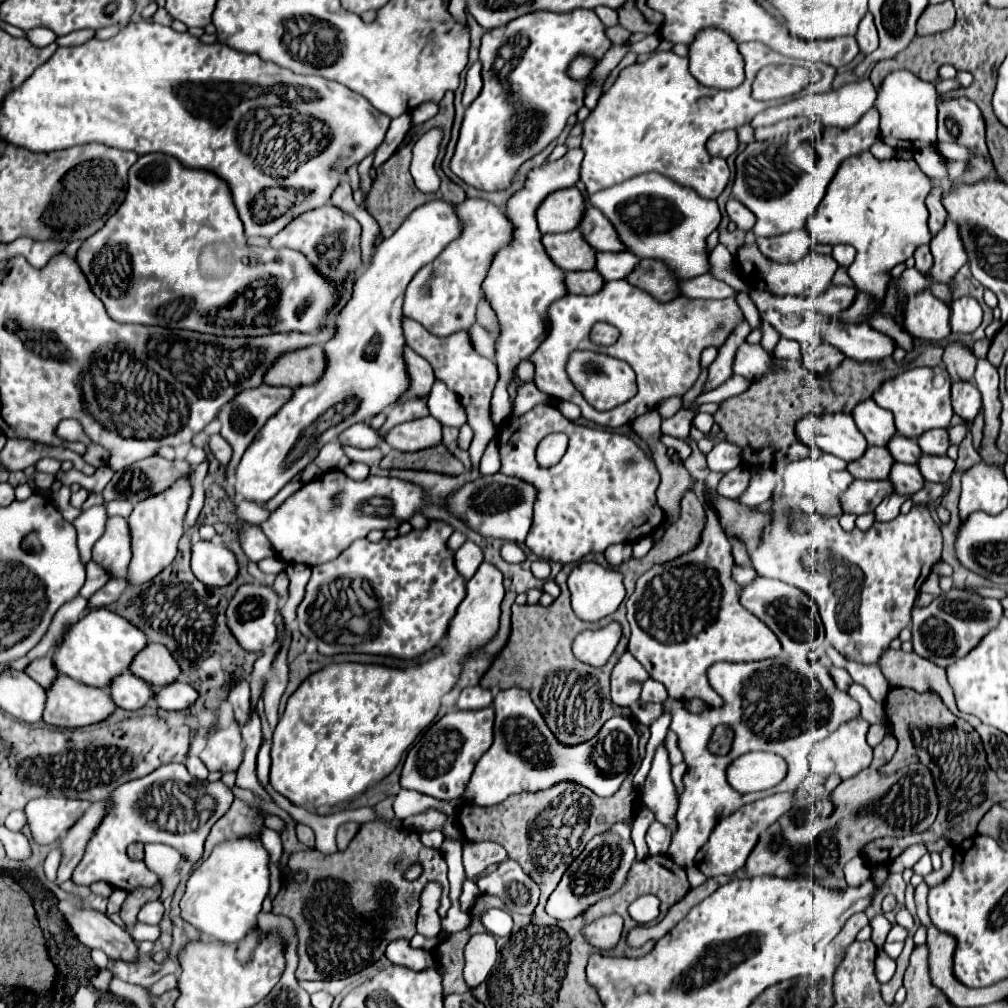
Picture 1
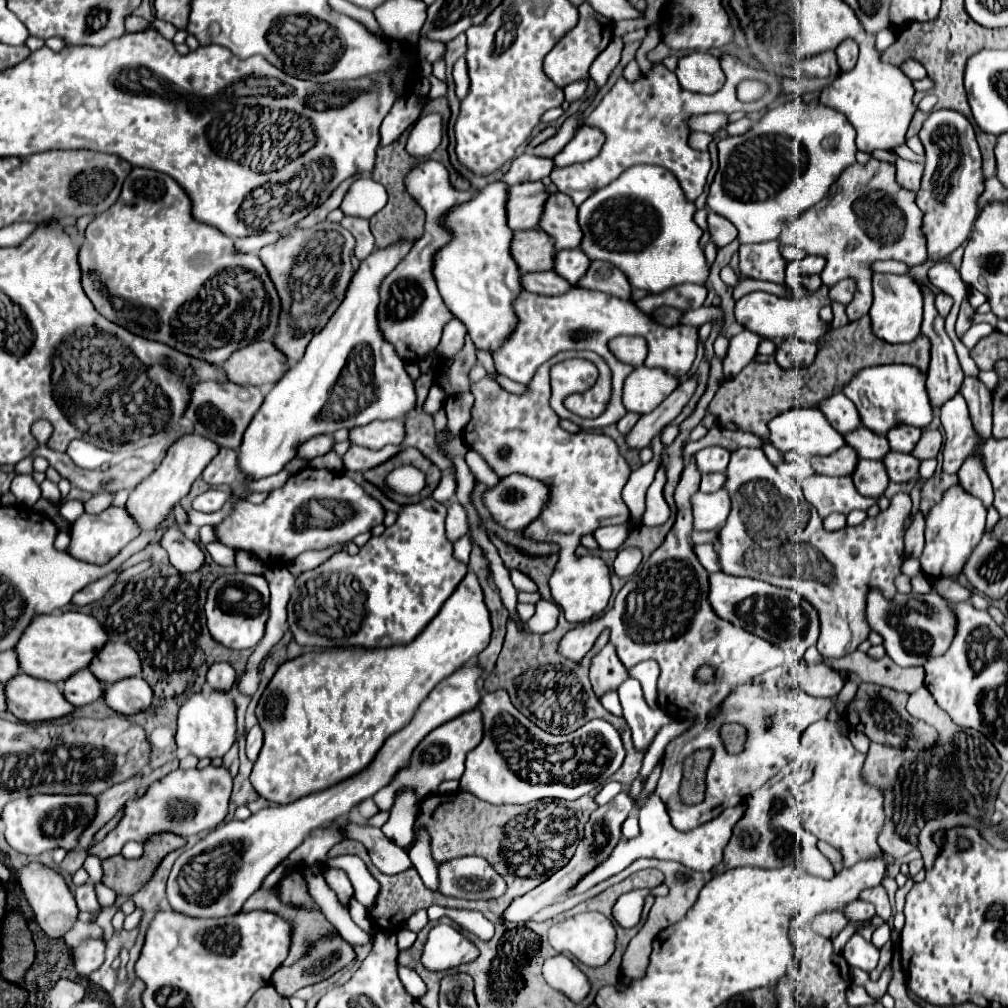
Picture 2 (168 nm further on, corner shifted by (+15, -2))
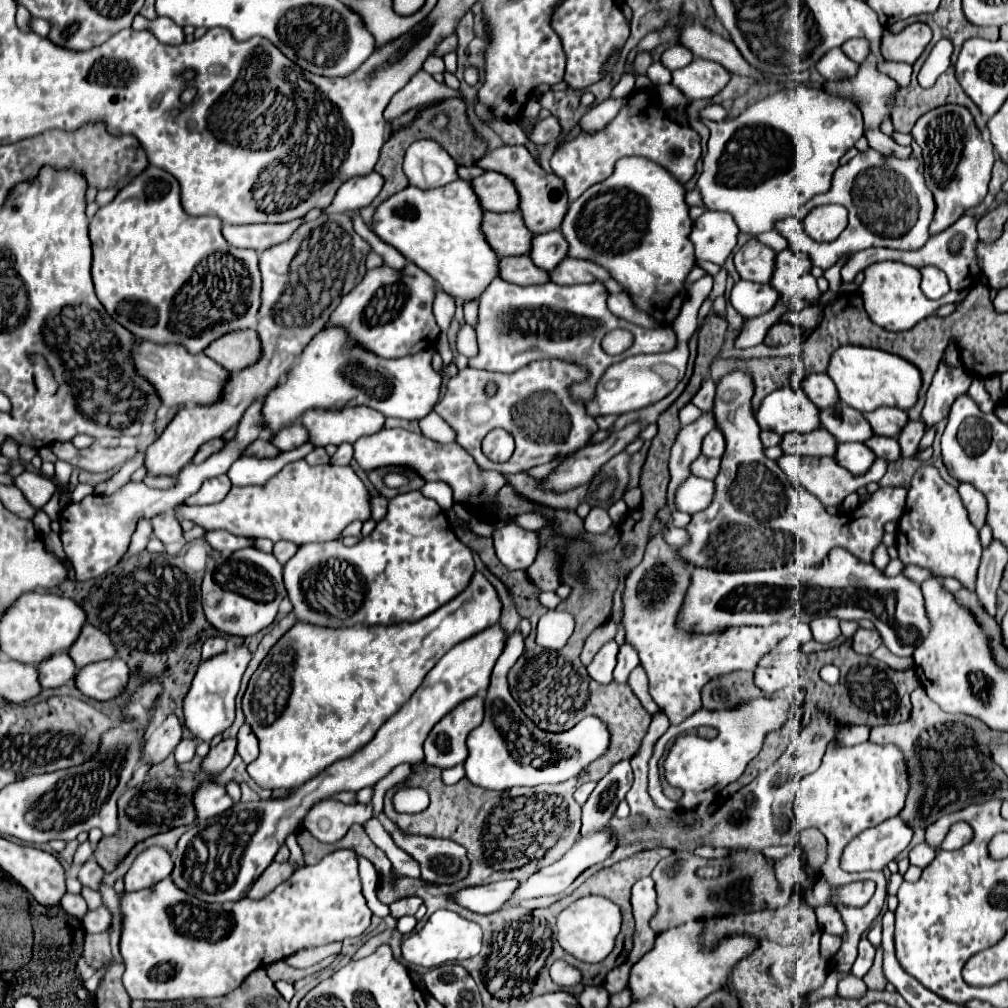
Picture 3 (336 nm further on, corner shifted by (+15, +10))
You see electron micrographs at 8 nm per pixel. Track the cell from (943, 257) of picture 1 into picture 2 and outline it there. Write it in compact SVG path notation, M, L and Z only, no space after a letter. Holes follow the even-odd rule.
M935 110L923 124L919 138L925 146L925 174L917 192L917 206L923 212L923 234L927 238L927 258L945 260L971 234L977 216L977 198L983 192L981 152L975 142L971 122L955 110Z

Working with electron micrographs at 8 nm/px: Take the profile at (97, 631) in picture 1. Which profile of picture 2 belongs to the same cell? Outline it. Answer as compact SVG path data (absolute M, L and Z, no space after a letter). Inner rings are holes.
M63 612L59 616L55 614L41 614L33 618L21 640L17 642L17 656L19 656L19 668L25 674L31 674L33 678L49 680L55 684L65 682L65 678L71 678L77 670L89 668L89 662L93 662L97 650L109 642L109 636L93 618L91 614L81 612Z

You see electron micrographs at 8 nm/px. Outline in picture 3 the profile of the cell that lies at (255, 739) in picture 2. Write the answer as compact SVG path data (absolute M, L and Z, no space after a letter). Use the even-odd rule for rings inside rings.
M243 724L243 726L241 726L241 730L239 730L239 734L237 734L237 740L239 740L239 744L237 744L237 754L241 756L241 760L243 760L245 764L251 764L253 760L257 760L257 756L259 756L259 746L257 746L257 738L255 738L255 734L253 734L253 730L251 730L249 724Z

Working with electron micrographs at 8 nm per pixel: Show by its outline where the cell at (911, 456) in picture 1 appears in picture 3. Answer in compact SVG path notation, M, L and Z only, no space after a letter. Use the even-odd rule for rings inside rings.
M837 402L831 408L821 408L819 422L821 428L829 430L829 434L837 438L837 442L865 442L873 436L873 430L863 414L843 402Z

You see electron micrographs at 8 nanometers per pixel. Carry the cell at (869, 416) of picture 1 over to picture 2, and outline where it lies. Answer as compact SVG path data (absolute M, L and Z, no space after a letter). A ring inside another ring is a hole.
M835 394L821 402L819 410L827 416L831 426L839 430L841 434L849 434L849 430L861 428L861 416L857 414L857 408L845 394Z

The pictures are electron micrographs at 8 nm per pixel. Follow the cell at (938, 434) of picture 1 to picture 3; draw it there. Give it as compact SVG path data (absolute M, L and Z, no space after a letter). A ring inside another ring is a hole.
M881 406L869 414L865 414L869 426L873 426L873 434L879 436L897 436L903 426L907 424L907 412L901 408L889 408L889 406Z

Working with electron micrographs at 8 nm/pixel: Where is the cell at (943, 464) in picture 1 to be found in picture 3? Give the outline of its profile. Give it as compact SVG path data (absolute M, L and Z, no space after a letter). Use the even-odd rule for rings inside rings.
M873 436L873 438L869 438L869 442L865 442L865 446L871 448L877 458L885 458L889 462L893 462L901 456L901 450L899 450L899 444L897 444L895 438Z

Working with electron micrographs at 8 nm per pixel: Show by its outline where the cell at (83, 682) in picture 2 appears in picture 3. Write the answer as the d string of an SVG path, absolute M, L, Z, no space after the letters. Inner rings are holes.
M53 654L53 658L45 658L41 666L37 666L39 682L43 688L57 688L67 680L73 680L77 666L69 658L69 654Z

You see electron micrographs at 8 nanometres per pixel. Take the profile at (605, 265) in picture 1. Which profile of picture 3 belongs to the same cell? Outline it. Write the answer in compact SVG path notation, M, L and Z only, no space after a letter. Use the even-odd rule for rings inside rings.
M559 230L533 236L529 258L541 270L553 270L567 256L567 242Z

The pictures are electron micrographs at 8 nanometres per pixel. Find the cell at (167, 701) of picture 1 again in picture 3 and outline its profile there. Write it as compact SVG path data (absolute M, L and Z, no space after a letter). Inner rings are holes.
M109 658L83 666L75 674L75 686L93 700L115 698L129 680L129 668L119 658Z

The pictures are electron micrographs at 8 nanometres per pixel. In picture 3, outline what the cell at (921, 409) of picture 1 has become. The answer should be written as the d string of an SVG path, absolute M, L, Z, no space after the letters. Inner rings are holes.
M841 346L833 352L829 360L829 378L837 386L839 400L849 404L859 412L871 412L881 406L897 406L901 410L909 410L917 402L917 394L921 388L921 372L901 356L893 356L889 352L881 352L875 348L859 348L859 346Z

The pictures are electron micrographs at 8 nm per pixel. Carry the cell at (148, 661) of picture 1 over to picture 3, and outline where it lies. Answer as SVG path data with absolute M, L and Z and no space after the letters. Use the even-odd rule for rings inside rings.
M85 624L81 634L77 636L77 642L73 642L71 652L67 652L77 668L83 668L91 662L107 660L115 656L115 646L111 644L107 634L101 634L95 626Z

